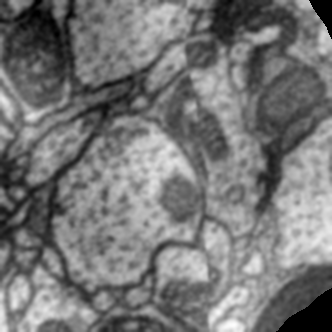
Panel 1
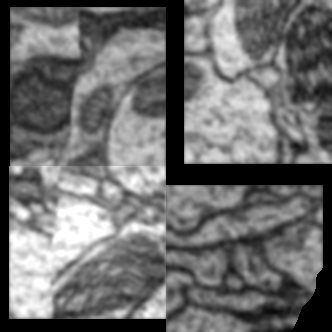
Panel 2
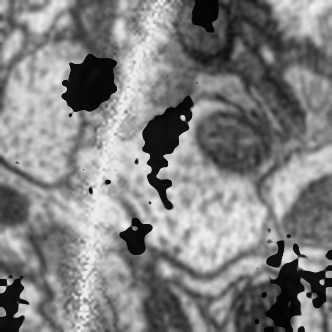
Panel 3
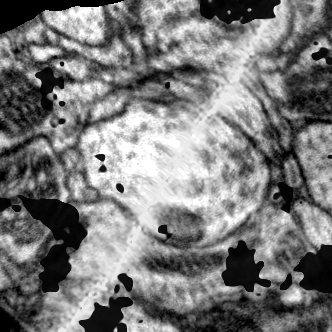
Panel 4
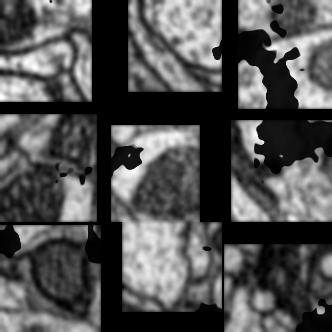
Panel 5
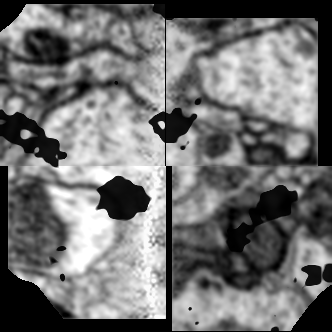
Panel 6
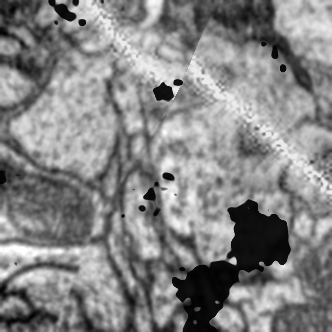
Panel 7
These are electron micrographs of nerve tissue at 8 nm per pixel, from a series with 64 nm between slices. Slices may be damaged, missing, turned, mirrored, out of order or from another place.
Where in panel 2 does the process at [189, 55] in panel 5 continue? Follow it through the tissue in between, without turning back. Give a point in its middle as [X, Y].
[216, 131]

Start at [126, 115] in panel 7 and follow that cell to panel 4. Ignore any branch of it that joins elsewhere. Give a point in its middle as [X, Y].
[319, 227]

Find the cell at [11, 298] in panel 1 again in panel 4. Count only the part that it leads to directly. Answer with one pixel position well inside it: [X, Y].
[74, 69]

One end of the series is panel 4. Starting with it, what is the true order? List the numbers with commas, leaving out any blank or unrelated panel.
4, 1, 7, 2, 5, 6, 3

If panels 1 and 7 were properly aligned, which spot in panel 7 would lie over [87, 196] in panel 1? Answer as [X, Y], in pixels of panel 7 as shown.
[193, 211]

